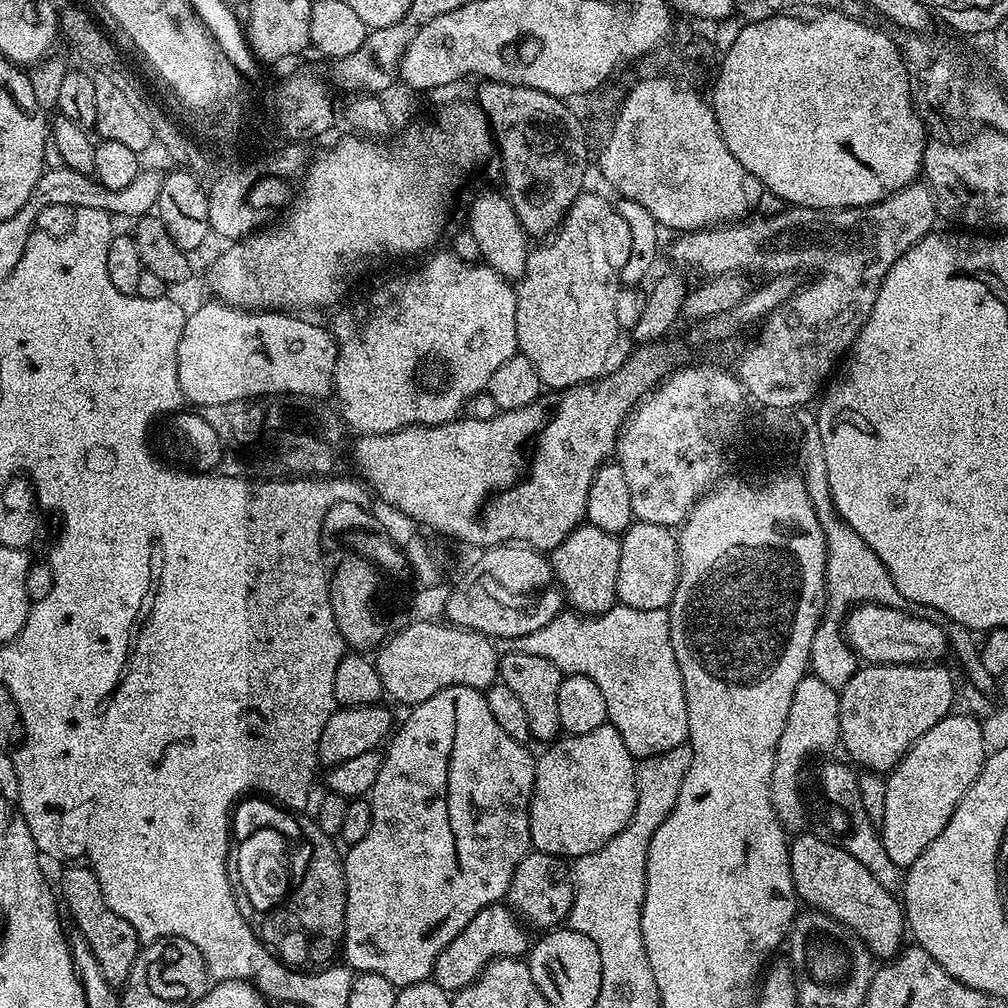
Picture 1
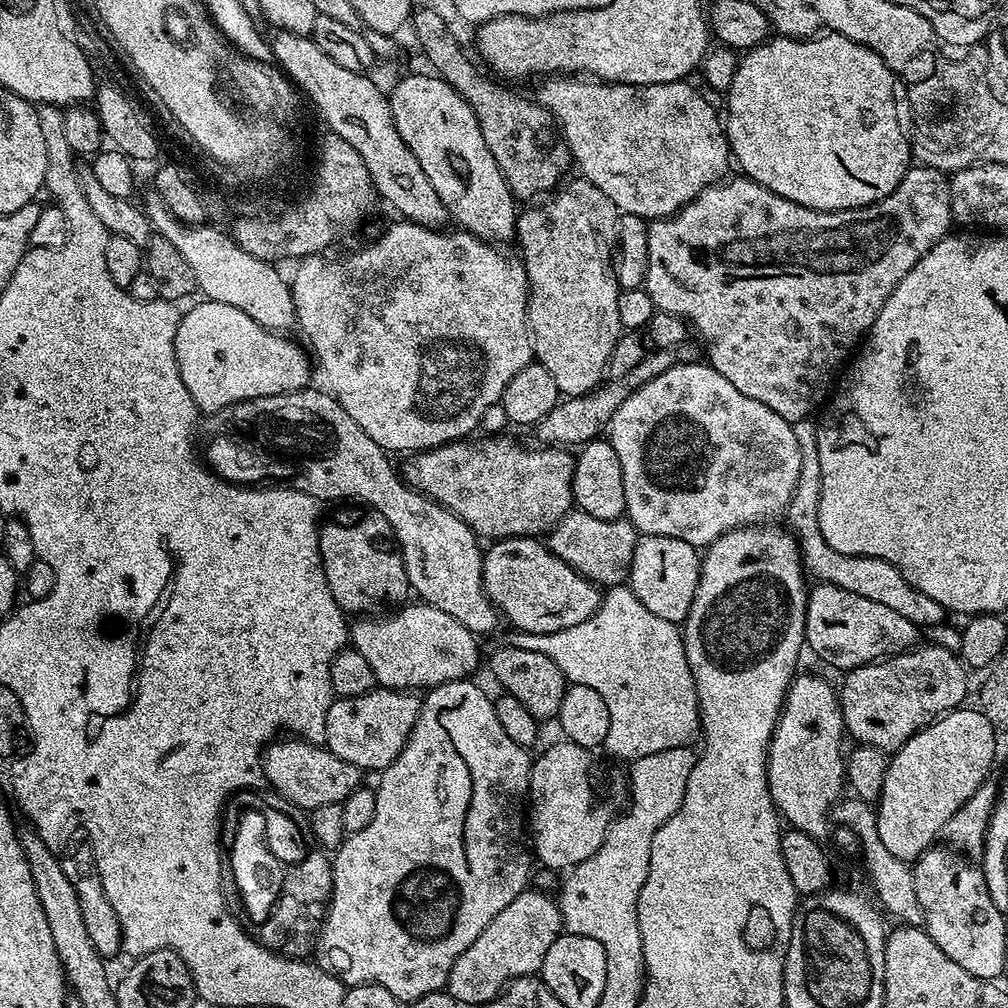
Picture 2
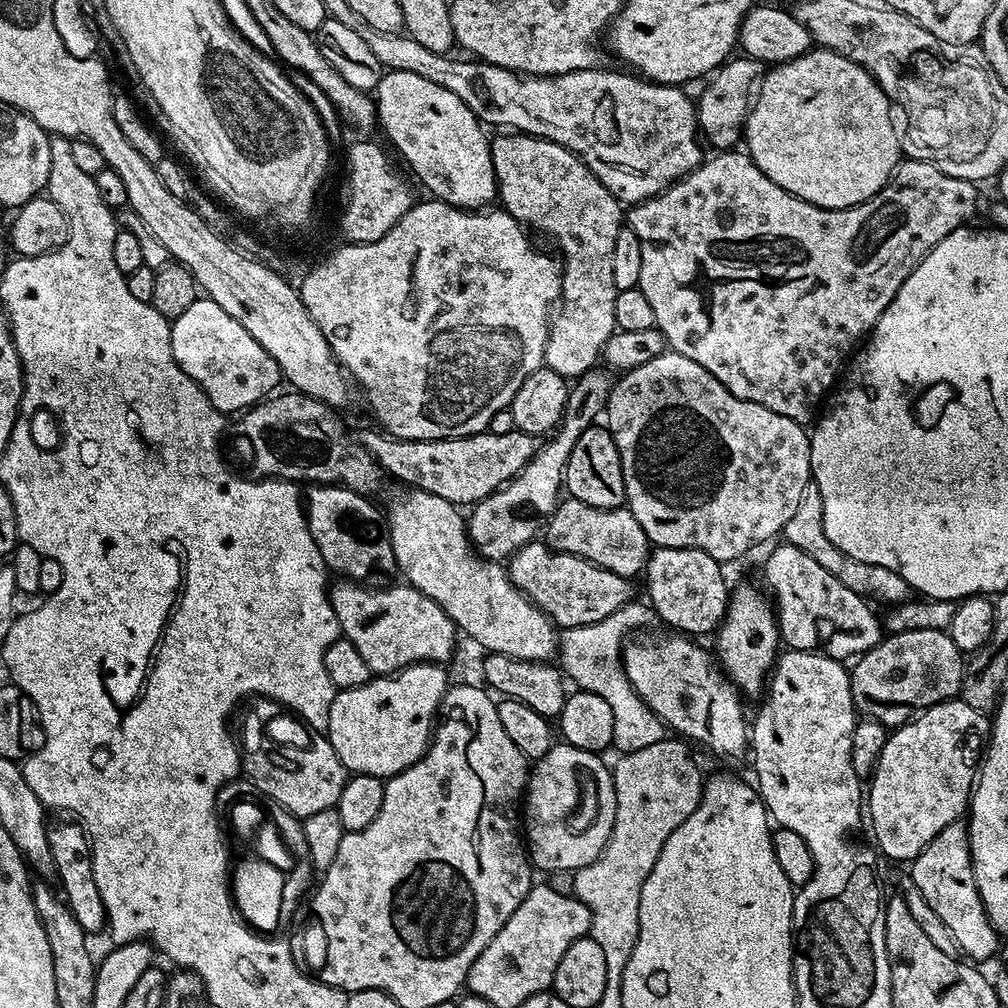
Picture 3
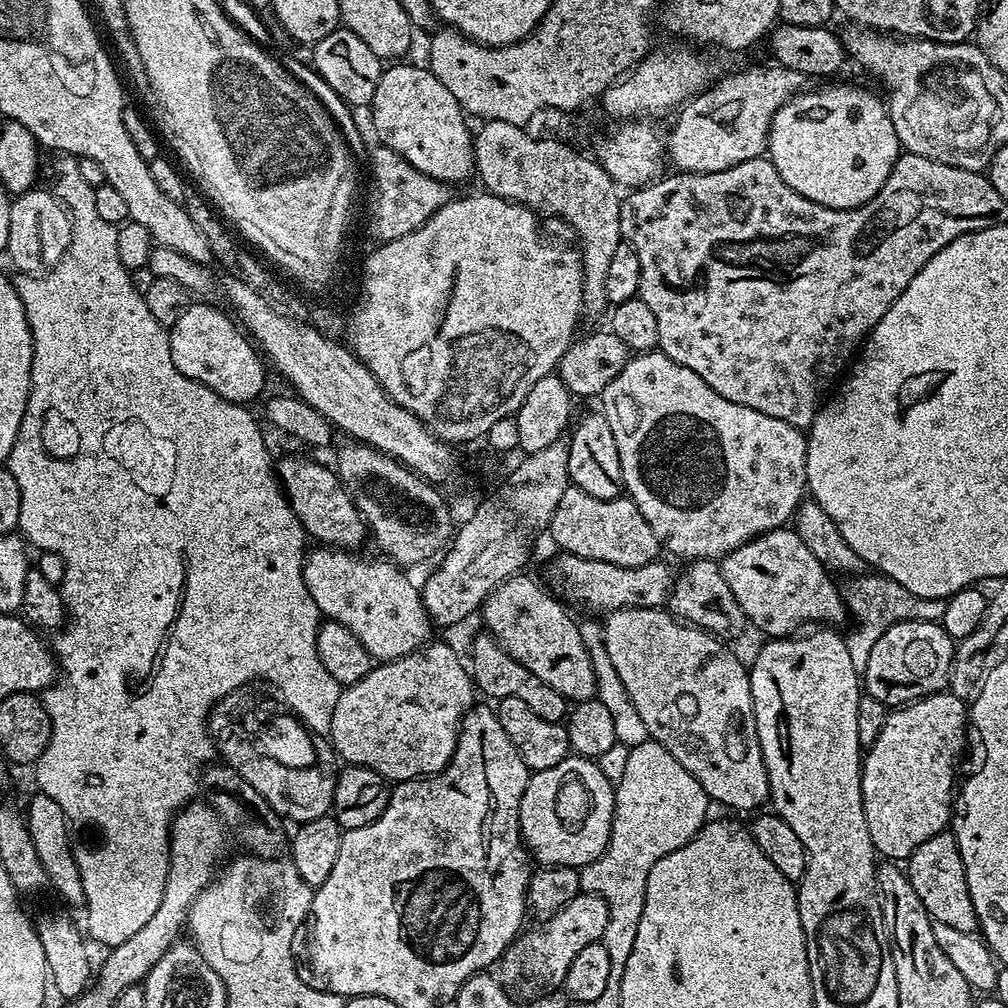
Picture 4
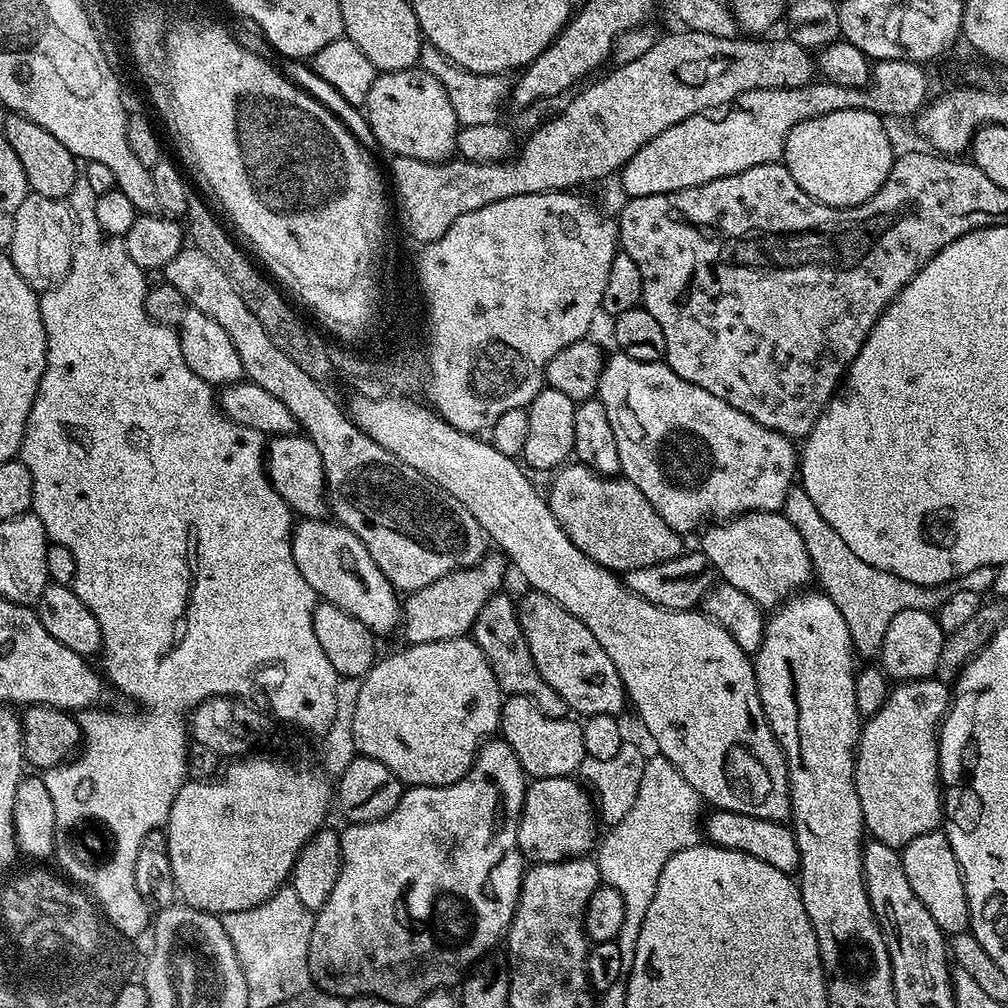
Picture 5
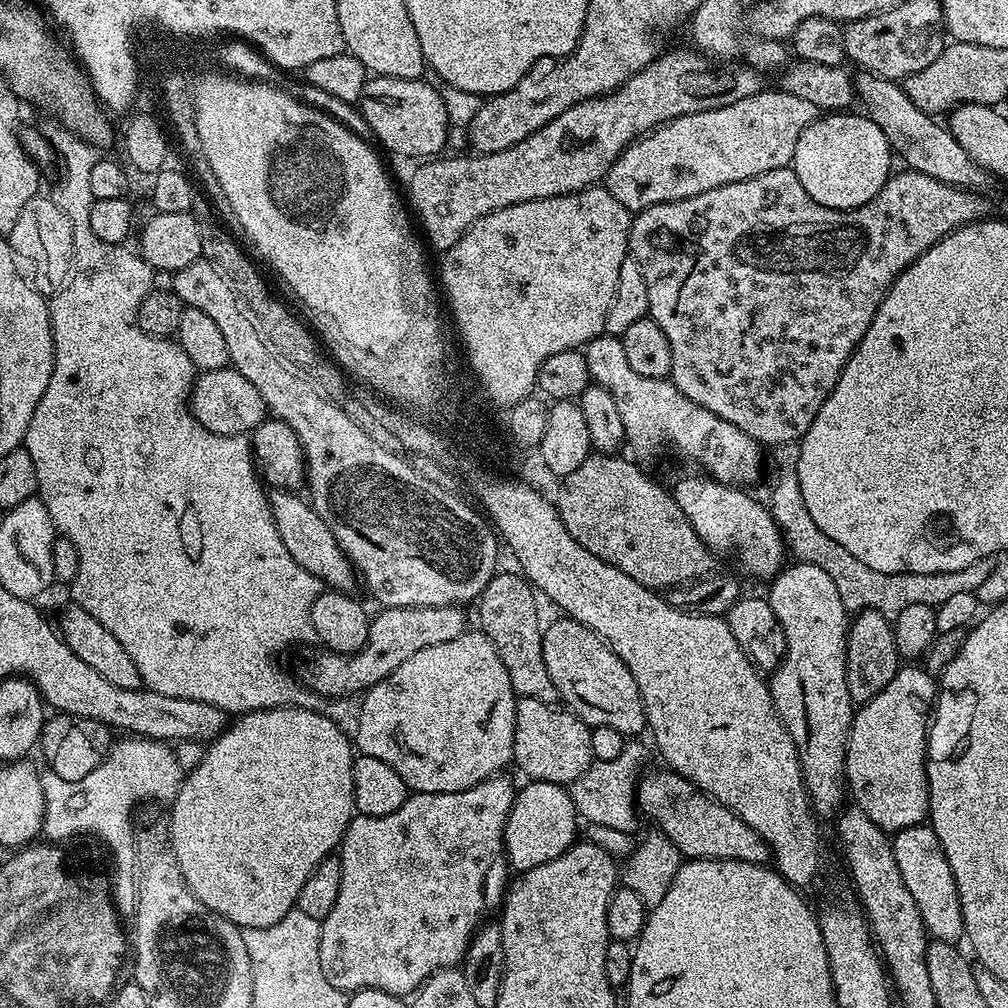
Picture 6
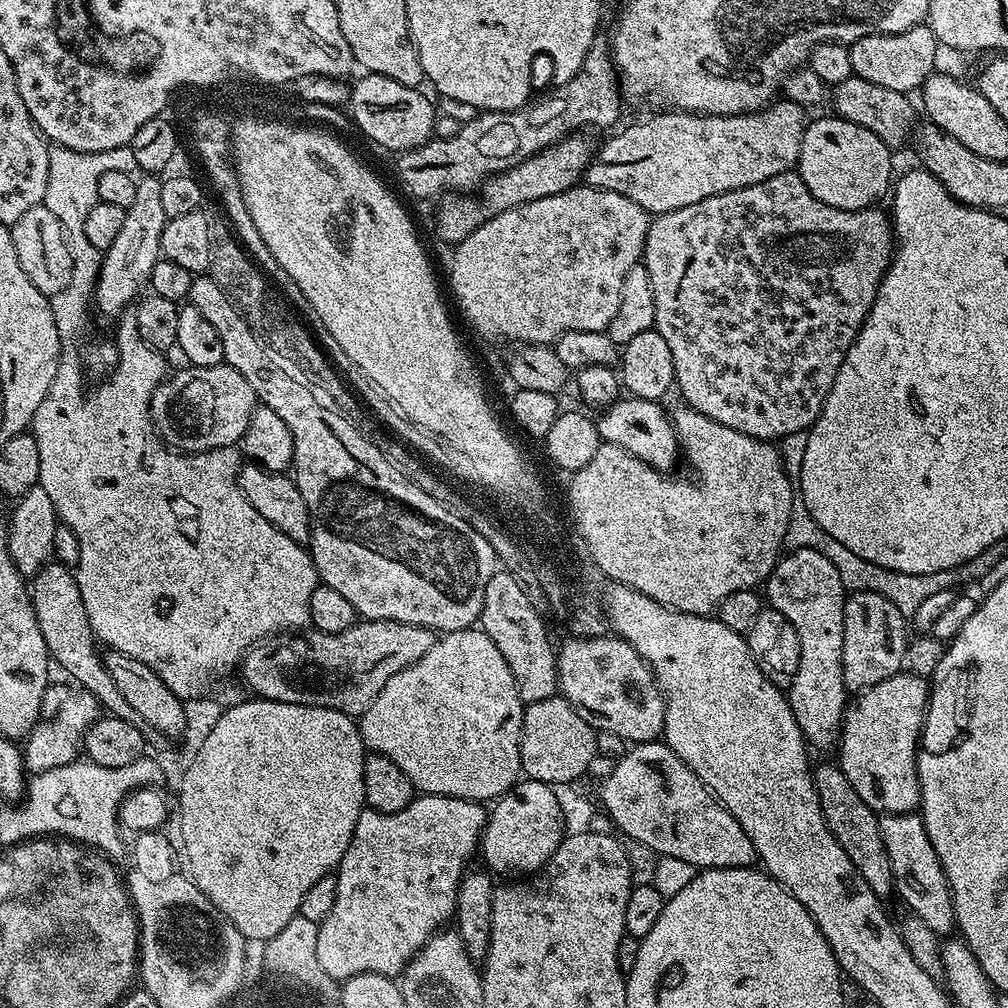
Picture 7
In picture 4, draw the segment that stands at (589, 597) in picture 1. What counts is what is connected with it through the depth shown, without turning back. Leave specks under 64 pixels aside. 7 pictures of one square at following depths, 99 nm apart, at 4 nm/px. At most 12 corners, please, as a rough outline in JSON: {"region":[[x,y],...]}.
{"region":[[569,486],[551,532],[561,553],[646,566],[662,552],[624,494]]}

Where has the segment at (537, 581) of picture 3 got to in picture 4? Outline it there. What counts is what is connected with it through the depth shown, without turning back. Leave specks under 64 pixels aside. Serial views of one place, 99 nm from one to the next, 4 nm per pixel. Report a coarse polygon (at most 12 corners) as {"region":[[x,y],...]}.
{"region":[[569,552],[552,568],[569,605],[599,614],[663,609],[674,571]]}

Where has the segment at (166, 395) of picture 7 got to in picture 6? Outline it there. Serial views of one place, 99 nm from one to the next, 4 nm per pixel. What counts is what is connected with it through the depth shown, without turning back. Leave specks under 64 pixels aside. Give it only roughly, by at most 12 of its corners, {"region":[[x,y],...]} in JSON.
{"region":[[231,366],[200,372],[192,417],[206,430],[250,434],[269,415]]}

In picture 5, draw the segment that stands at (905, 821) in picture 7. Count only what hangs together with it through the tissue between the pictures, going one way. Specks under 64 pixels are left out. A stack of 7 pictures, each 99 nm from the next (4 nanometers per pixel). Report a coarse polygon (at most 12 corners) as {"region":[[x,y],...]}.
{"region":[[947,831],[900,857],[918,902],[949,937],[972,919]]}

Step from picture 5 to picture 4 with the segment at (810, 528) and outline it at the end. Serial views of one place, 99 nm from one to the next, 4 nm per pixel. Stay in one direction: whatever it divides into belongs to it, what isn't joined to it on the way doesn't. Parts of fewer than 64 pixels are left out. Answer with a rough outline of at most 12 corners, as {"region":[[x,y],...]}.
{"region":[[889,576],[839,585],[850,663],[861,674],[890,626],[940,622],[946,599],[918,598]]}

